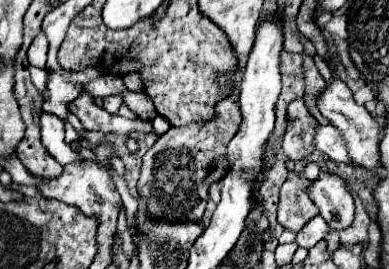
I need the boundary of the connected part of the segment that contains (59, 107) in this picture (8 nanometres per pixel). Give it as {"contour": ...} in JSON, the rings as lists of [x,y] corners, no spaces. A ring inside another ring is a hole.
{"contour":[[[49,73],[47,75],[47,93],[49,95],[43,101],[43,111],[49,111],[65,121],[69,115],[69,105],[81,95],[81,87],[73,85],[71,81],[65,81],[61,73]]]}

